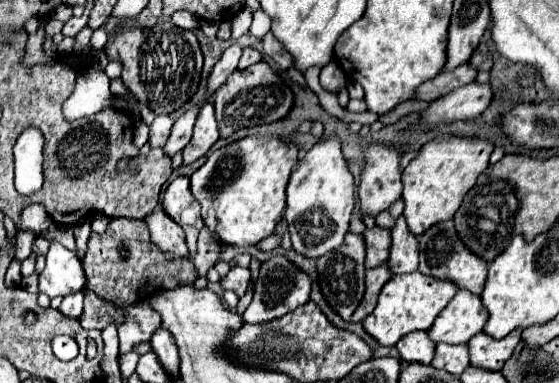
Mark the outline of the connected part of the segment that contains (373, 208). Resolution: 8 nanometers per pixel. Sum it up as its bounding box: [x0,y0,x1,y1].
[359,143,401,215]

